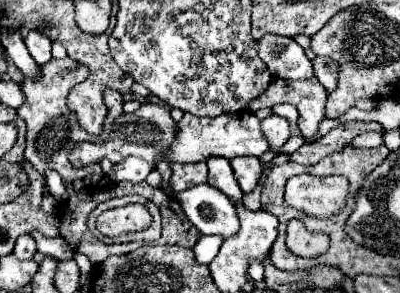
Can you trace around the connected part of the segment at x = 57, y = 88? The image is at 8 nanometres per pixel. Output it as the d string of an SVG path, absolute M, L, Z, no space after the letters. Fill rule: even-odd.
M70 57L66 59L52 59L48 65L44 67L52 67L52 69L44 69L46 77L32 81L30 77L24 79L22 83L22 91L26 95L26 101L22 107L18 107L18 117L24 119L26 123L26 151L24 157L40 171L44 173L46 169L54 169L62 175L62 181L74 181L74 179L84 179L88 177L86 173L82 173L80 169L74 169L68 161L68 153L72 151L74 143L78 141L94 141L100 143L104 141L102 135L88 135L86 131L82 131L76 123L76 117L68 111L66 107L66 97L70 93L70 89L76 83L82 83L88 77L88 69L76 61L72 61Z

